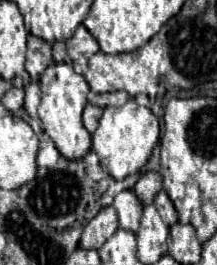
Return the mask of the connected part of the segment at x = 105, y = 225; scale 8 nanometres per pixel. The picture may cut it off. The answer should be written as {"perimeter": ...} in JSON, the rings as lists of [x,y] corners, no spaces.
{"perimeter":[[[104,207],[82,231],[80,247],[84,249],[100,249],[102,243],[114,235],[118,229],[118,217],[114,207]]]}

